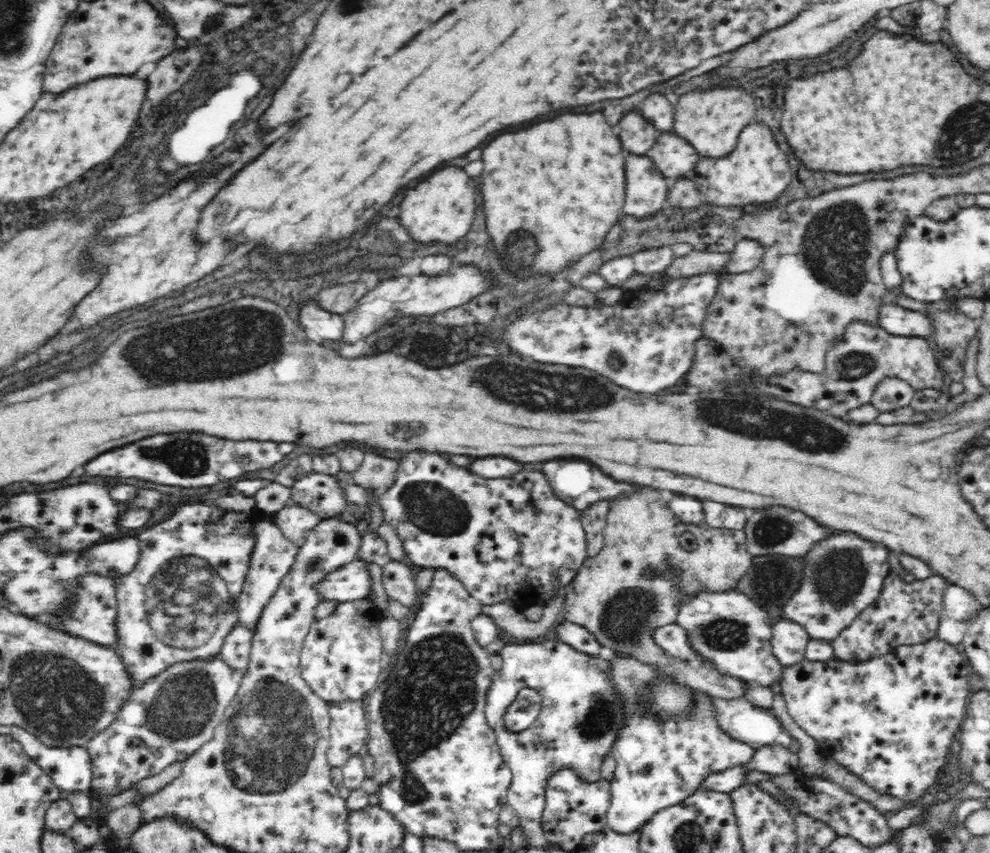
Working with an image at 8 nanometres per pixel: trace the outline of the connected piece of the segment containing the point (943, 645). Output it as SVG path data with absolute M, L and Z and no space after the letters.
M936 637L924 641L924 644L902 645L892 653L876 657L868 661L851 662L844 659L830 659L827 661L811 661L802 659L794 664L785 666L781 670L781 675L775 689L785 700L787 709L794 722L798 723L816 742L819 750L824 756L836 759L838 764L847 767L848 771L858 775L866 784L872 786L880 794L897 796L905 800L908 804L920 800L923 795L930 792L938 784L940 768L944 768L944 758L948 754L948 748L955 739L954 734L960 728L968 701L968 679L973 666L966 659L961 648L950 645Z

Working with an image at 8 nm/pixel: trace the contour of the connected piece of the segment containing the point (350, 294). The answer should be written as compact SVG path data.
M356 281L322 288L316 293L316 298L313 296L311 300L322 310L342 316L352 310L356 301L366 291L366 284Z

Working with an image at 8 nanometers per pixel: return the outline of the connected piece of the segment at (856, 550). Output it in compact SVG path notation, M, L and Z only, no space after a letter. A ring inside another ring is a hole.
M856 532L828 534L826 538L812 544L812 548L808 548L808 552L802 556L802 580L800 580L798 590L785 602L782 608L784 610L782 618L801 624L810 639L824 642L834 641L860 612L876 602L880 596L886 576L891 570L888 556L890 556L890 552L886 546L876 544L872 540L864 540Z

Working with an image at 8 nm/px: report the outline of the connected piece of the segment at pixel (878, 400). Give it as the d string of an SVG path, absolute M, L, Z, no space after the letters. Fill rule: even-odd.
M884 378L871 398L871 403L880 412L898 410L908 406L915 390L908 382L896 378Z

